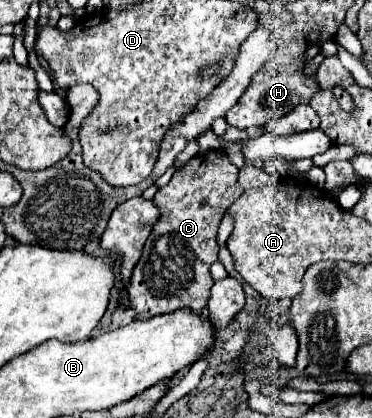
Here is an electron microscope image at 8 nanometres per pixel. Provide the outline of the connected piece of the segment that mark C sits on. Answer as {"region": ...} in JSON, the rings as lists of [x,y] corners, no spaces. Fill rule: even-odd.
{"region":[[[222,150],[196,154],[176,170],[164,188],[156,192],[154,204],[160,208],[162,216],[148,236],[142,258],[138,260],[128,284],[130,306],[140,320],[180,308],[200,312],[206,306],[214,284],[210,266],[218,260],[216,232],[222,216],[242,192],[244,188],[238,184],[238,168]]]}

